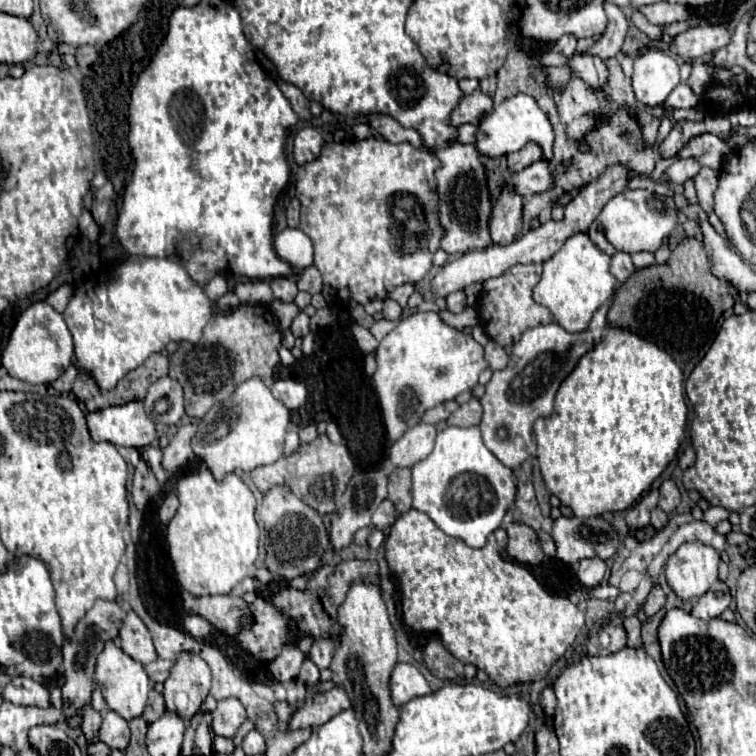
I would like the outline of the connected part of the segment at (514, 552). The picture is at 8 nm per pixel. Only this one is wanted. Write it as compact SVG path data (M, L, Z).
M522 522L508 524L508 554L520 564L540 564L544 552L538 542L538 532Z

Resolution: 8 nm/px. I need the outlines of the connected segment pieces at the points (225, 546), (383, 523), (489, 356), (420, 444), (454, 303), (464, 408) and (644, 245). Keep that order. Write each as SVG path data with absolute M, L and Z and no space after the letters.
M210 470L186 474L174 486L180 506L166 530L166 544L176 578L194 596L228 594L248 576L258 556L258 524L254 520L256 500L236 474L224 480L212 478Z
M384 500L384 502L380 504L380 508L372 514L372 524L374 524L376 528L384 530L384 528L388 528L396 518L398 518L398 512L396 512L394 504L392 504L390 500Z
M492 340L484 346L484 358L486 358L490 370L500 370L500 368L506 368L506 364L508 364L508 354L504 352L502 346L498 346Z
M416 424L408 428L390 448L388 458L394 466L414 466L424 460L428 452L432 452L432 444L436 438L436 428L432 424Z
M460 290L460 292L448 294L448 296L446 296L446 308L448 308L450 312L462 312L462 310L466 308L466 296L464 296L464 292Z
M472 398L470 402L462 404L456 412L452 412L452 416L446 420L450 426L476 426L480 424L482 418L482 406L476 398Z
M640 188L640 190L624 190L612 196L612 200L604 204L600 214L596 216L596 222L602 226L606 240L616 250L634 254L642 250L656 252L662 246L664 236L670 236L674 232L678 218L676 218L674 200L670 196L660 196L650 190Z

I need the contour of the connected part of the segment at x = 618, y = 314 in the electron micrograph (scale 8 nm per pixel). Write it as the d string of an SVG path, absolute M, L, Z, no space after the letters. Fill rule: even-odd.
M684 238L672 250L666 264L640 268L634 272L634 276L620 284L608 312L608 320L614 326L630 328L632 332L636 330L646 340L670 352L688 376L708 352L712 340L716 338L720 316L724 310L734 306L736 298L738 290L730 282L720 280L710 272L710 260L702 242L696 238ZM698 282L702 282L702 298Z

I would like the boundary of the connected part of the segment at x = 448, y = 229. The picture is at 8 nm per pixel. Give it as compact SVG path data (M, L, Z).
M450 142L446 148L432 152L438 156L442 166L436 170L436 192L438 192L438 214L442 236L442 250L448 254L464 254L472 250L484 250L492 244L488 220L492 202L488 194L486 168L474 144Z

